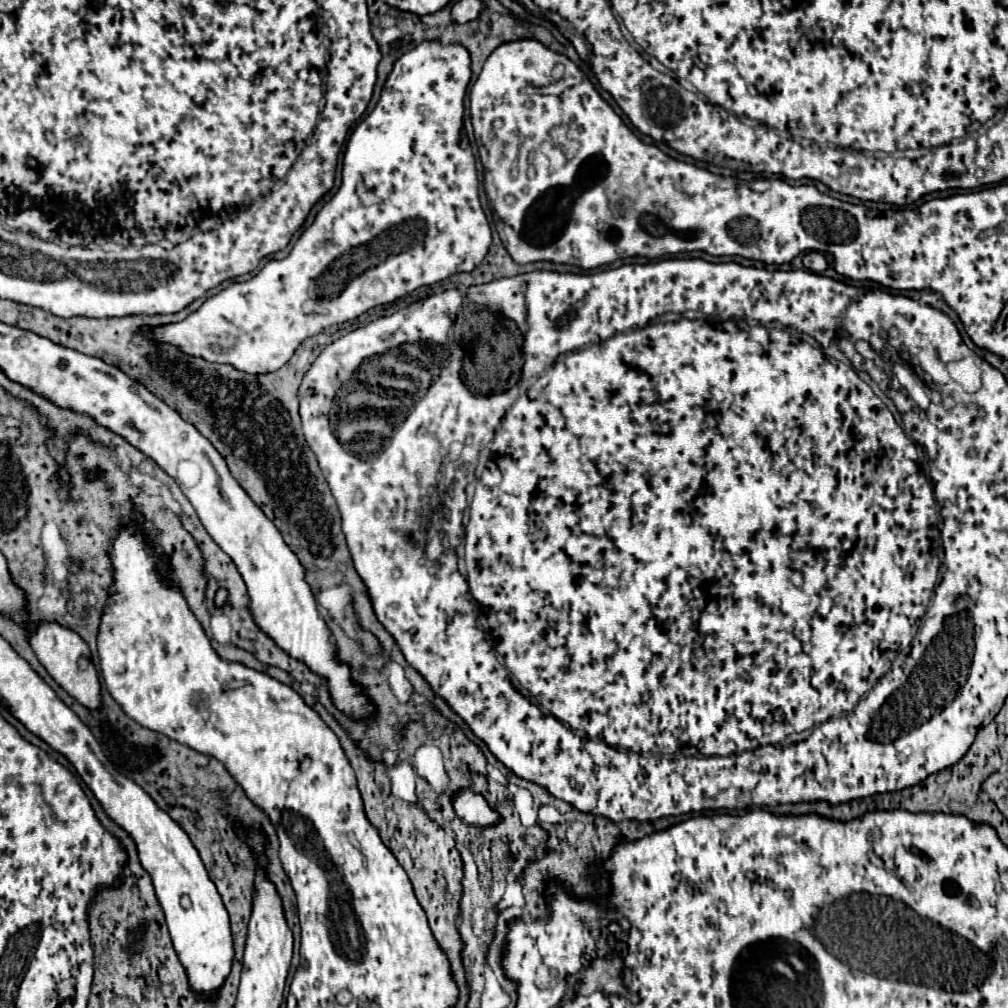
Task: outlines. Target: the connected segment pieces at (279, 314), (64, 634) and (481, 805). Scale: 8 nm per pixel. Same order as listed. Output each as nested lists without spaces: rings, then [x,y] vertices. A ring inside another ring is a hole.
[[[433,40],[433,42],[421,42],[419,46],[415,46],[413,50],[409,50],[407,54],[403,54],[395,66],[393,66],[393,72],[389,74],[385,86],[383,86],[383,92],[381,92],[381,98],[375,106],[375,110],[363,120],[359,122],[359,126],[353,130],[351,138],[349,138],[349,144],[345,148],[345,158],[343,158],[343,182],[341,182],[341,188],[337,190],[337,194],[321,208],[321,212],[317,214],[315,222],[301,234],[301,238],[295,242],[291,254],[283,260],[269,260],[263,270],[253,276],[251,280],[247,282],[235,282],[231,286],[227,286],[225,290],[221,290],[217,296],[211,296],[209,300],[205,300],[205,304],[193,312],[189,318],[185,318],[183,322],[177,322],[177,324],[169,324],[169,326],[159,326],[155,330],[149,330],[149,328],[141,328],[141,336],[145,338],[151,338],[151,340],[157,340],[157,342],[169,342],[173,346],[179,346],[181,350],[185,350],[185,354],[193,354],[193,356],[201,356],[209,362],[221,362],[221,364],[231,364],[235,366],[237,370],[241,372],[249,372],[249,374],[267,374],[267,372],[273,372],[273,370],[279,370],[291,356],[293,352],[297,350],[297,346],[309,338],[309,336],[315,336],[317,332],[321,332],[323,328],[329,328],[333,324],[343,324],[347,320],[353,320],[357,316],[361,316],[363,312],[367,312],[369,308],[373,306],[379,306],[379,304],[389,304],[389,302],[395,302],[397,298],[413,292],[415,288],[419,286],[429,286],[429,284],[435,284],[439,280],[445,280],[447,276],[453,276],[453,274],[459,274],[459,272],[471,272],[477,264],[481,264],[481,260],[485,258],[489,246],[491,246],[491,228],[489,228],[489,222],[485,218],[485,212],[481,208],[481,202],[479,202],[479,194],[477,194],[477,172],[475,172],[475,158],[473,158],[473,152],[471,148],[467,146],[465,140],[461,140],[461,134],[463,134],[463,98],[465,98],[465,90],[467,90],[467,84],[471,80],[471,62],[469,62],[469,52],[463,48],[463,46],[457,46],[457,44],[449,44],[449,46],[443,46],[441,42]],[[359,182],[365,182],[369,188],[375,190],[375,194],[381,198],[377,204],[371,204],[371,206],[363,206],[359,196],[355,194],[355,186]],[[349,272],[363,272],[359,276],[355,276],[351,282],[349,282]],[[305,300],[317,300],[319,302],[319,308],[323,308],[325,312],[309,312],[305,314],[303,312],[303,302]]]
[[[57,622],[51,624],[37,624],[35,632],[29,634],[29,644],[33,648],[33,652],[37,654],[39,662],[45,666],[45,670],[49,672],[49,676],[61,686],[65,688],[69,694],[73,694],[73,698],[77,698],[83,706],[97,706],[99,702],[99,678],[97,678],[97,670],[91,662],[91,652],[87,642],[71,628],[65,628]]]
[[[461,788],[451,796],[455,816],[473,826],[473,828],[483,828],[483,826],[495,826],[501,822],[501,814],[489,806],[483,794],[475,792],[473,788]]]

